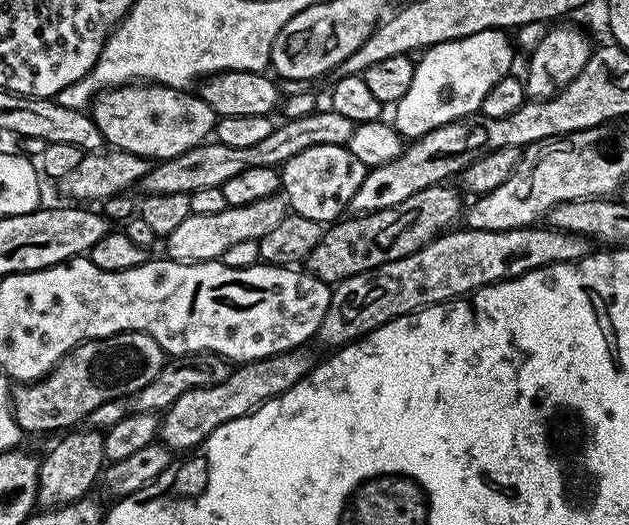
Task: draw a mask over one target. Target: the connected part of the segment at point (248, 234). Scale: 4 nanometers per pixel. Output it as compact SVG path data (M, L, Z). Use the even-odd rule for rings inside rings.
M276 195L269 199L259 199L257 203L232 205L218 215L192 213L185 219L185 223L180 223L177 231L165 238L166 256L173 261L220 260L223 253L229 251L229 247L234 247L236 243L259 242L265 235L269 235L269 231L274 231L277 223L281 223L281 219L285 219L288 212L286 196Z

